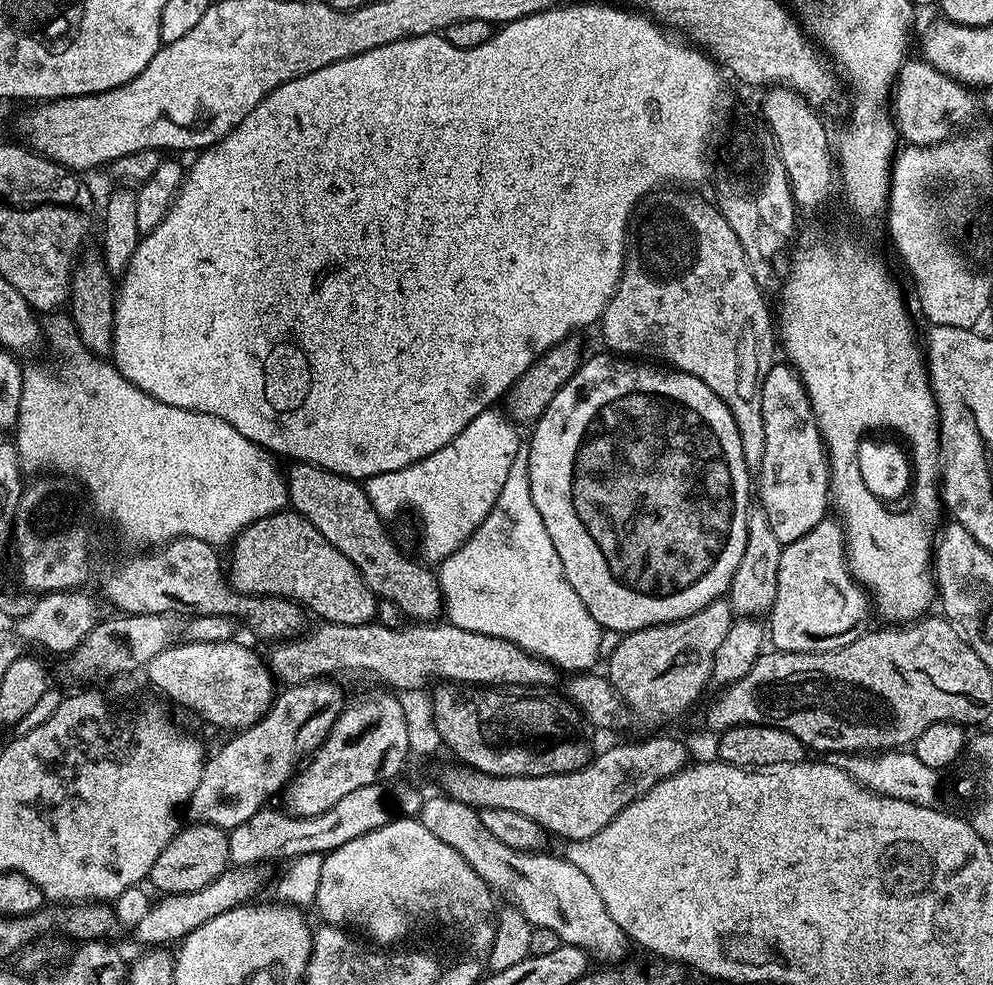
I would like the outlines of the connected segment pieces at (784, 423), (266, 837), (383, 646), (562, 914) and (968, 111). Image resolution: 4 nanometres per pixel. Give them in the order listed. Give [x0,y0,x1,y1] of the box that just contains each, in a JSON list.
[[758,362,830,546],[228,783,390,866],[266,622,558,690],[420,794,630,962],[890,59,977,148]]

